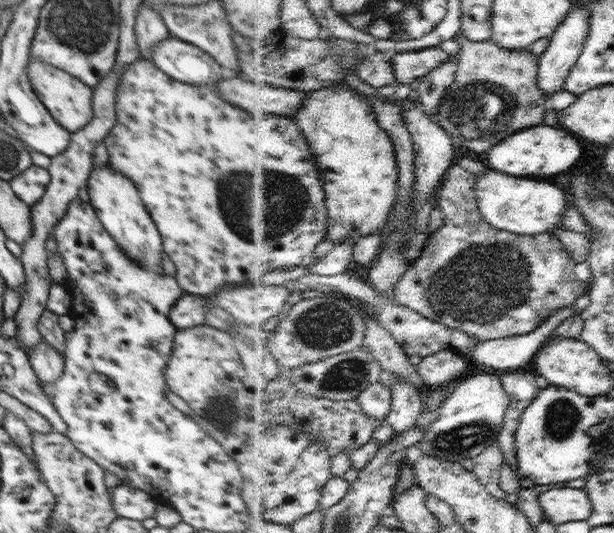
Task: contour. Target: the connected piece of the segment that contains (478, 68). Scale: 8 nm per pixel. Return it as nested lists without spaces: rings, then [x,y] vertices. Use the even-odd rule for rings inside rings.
[[[467,35],[459,37],[461,42],[460,69],[456,83],[445,94],[444,103],[438,112],[437,121],[452,134],[457,148],[466,146],[475,152],[489,152],[512,134],[519,130],[545,123],[545,112],[548,110],[548,94],[540,87],[540,57],[526,49],[507,49],[497,41],[477,42]],[[529,104],[536,107],[529,109]]]

